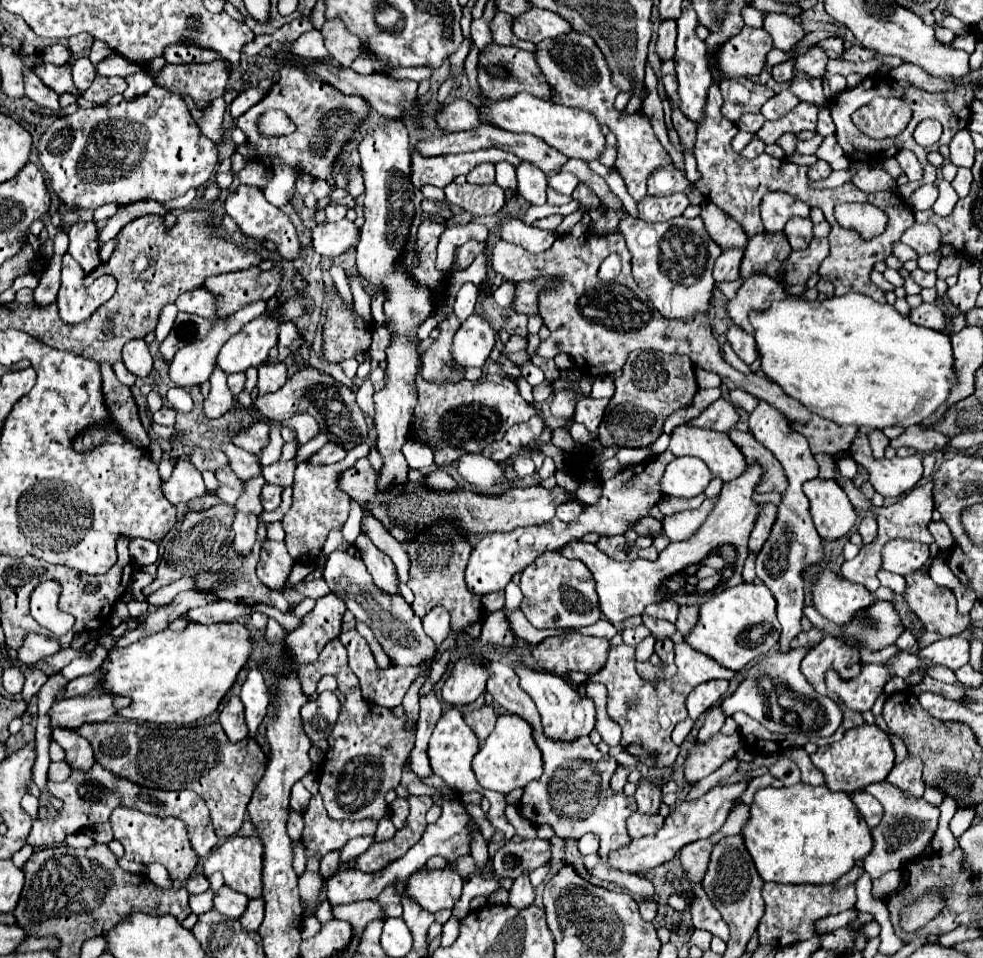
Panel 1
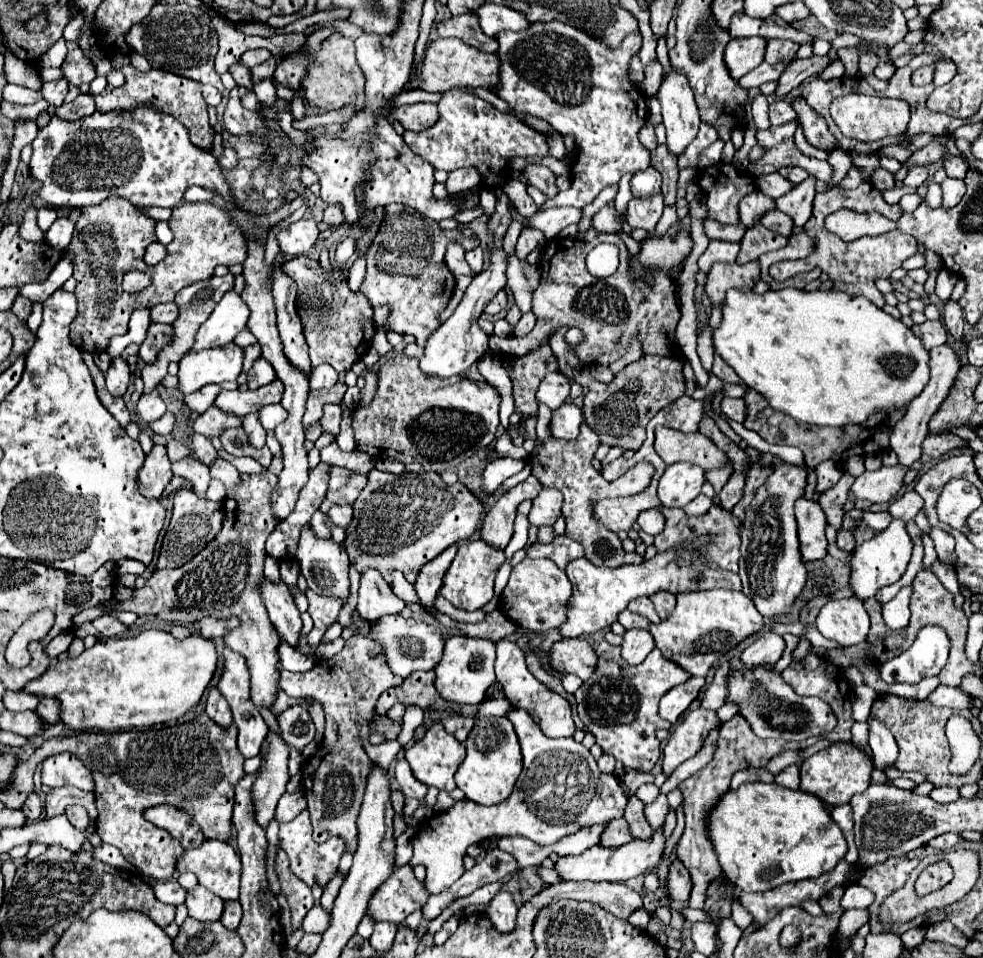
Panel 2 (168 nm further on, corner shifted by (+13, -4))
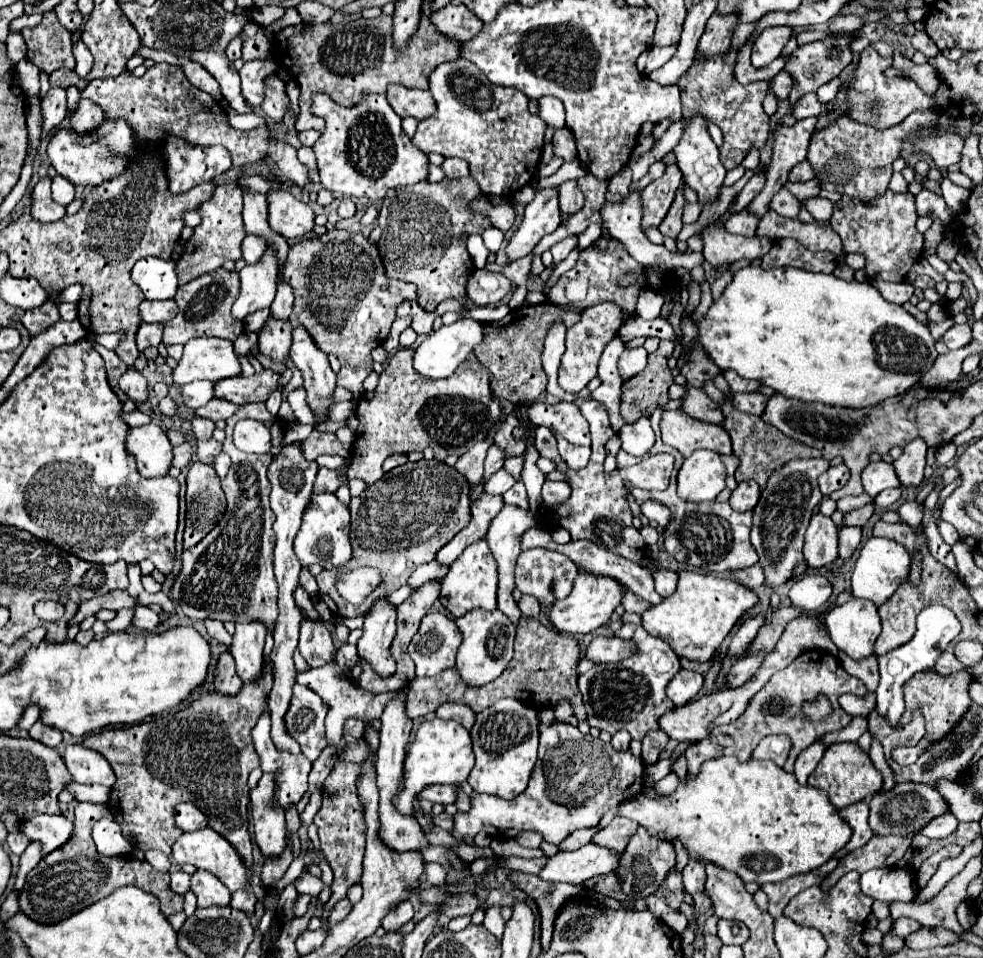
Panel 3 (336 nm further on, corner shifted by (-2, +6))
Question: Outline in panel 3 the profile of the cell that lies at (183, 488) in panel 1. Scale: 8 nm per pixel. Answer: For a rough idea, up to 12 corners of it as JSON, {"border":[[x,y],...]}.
{"border":[[159,425],[129,427],[125,445],[143,477],[167,475],[173,447]]}

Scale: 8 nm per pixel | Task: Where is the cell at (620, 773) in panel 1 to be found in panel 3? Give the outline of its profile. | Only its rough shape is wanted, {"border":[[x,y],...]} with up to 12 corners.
{"border":[[617,731],[611,737],[611,745],[617,751],[627,751],[631,735]]}

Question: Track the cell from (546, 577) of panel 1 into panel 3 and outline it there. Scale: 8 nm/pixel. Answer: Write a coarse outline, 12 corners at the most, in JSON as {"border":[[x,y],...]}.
{"border":[[549,549],[523,551],[515,585],[541,607],[565,599],[577,565]]}

